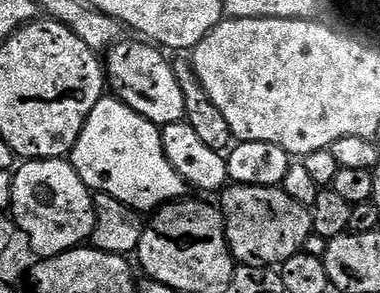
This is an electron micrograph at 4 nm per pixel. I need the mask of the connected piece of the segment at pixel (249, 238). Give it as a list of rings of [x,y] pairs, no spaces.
[[[235,184],[227,187],[221,193],[220,211],[223,220],[226,221],[226,237],[230,243],[230,252],[233,253],[238,264],[252,264],[255,266],[280,266],[288,258],[292,258],[297,252],[306,247],[306,240],[312,234],[310,227],[310,209],[300,206],[281,187],[257,188],[256,186],[244,186]]]

